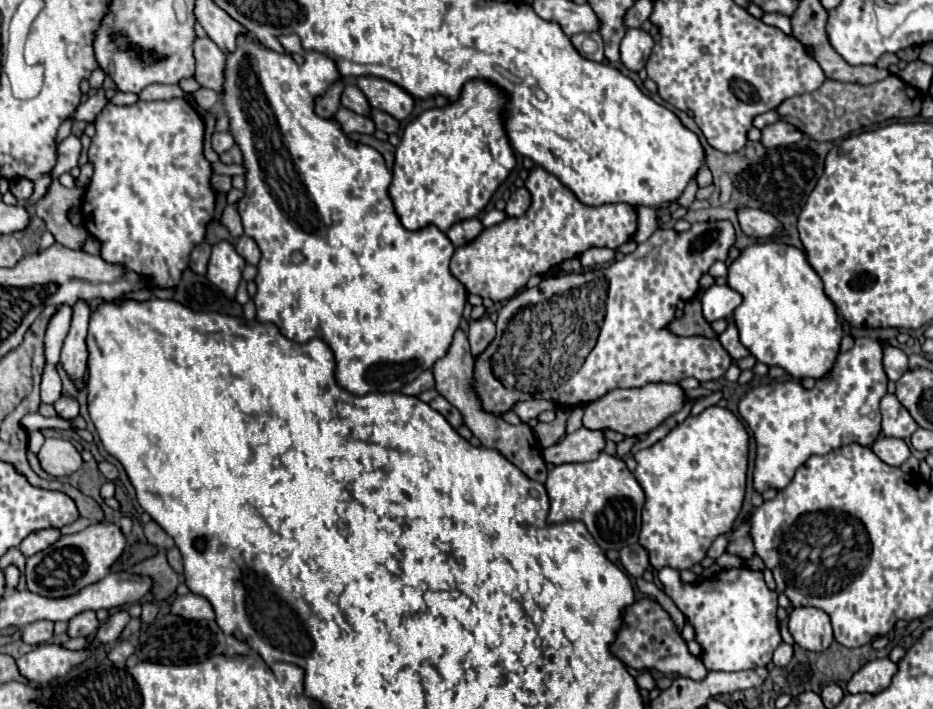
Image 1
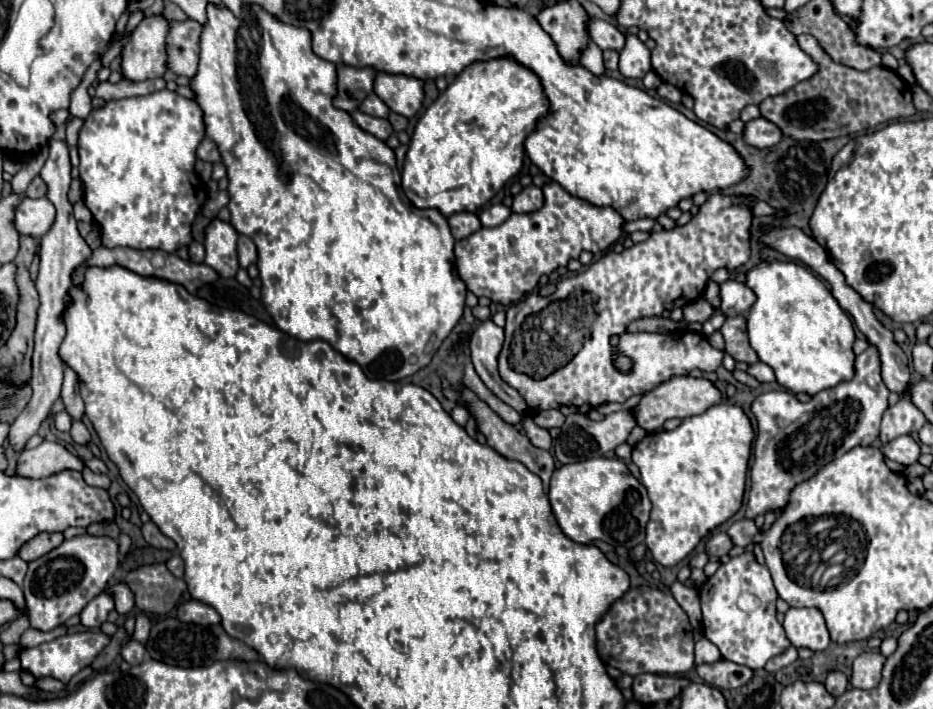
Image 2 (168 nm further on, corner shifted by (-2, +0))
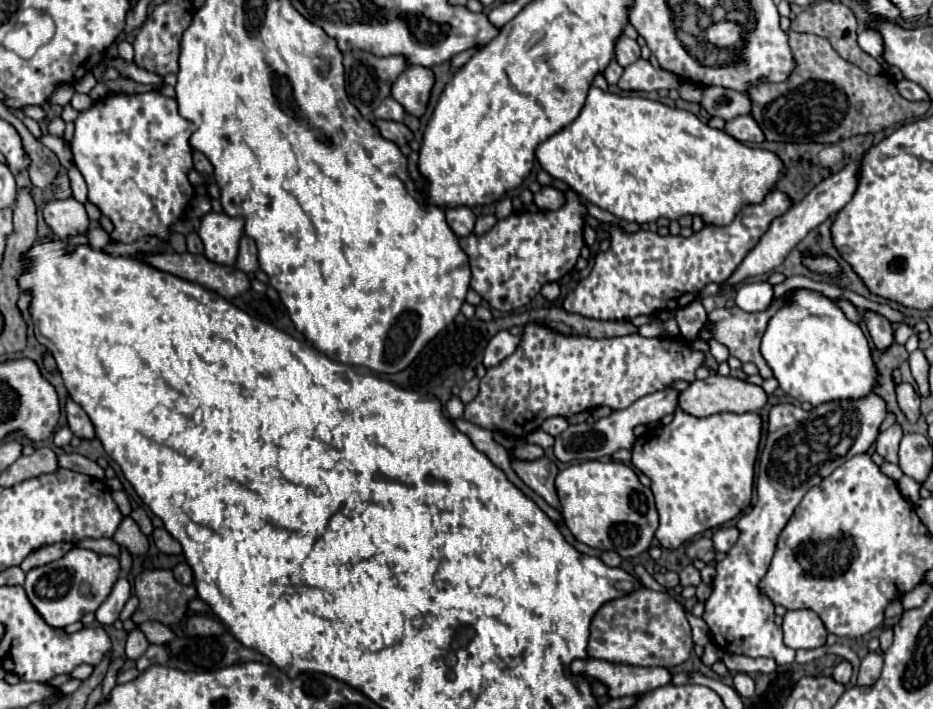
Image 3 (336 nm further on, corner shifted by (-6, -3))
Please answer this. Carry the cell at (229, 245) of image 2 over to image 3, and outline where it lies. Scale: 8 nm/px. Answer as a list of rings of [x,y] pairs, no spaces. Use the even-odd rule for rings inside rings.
[[[207,213],[201,221],[199,237],[205,245],[205,257],[217,265],[235,265],[243,221],[225,213]]]

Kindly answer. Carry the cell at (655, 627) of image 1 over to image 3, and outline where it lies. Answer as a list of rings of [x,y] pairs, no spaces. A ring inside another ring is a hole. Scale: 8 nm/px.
[[[641,587],[629,595],[605,603],[591,623],[589,657],[609,663],[623,663],[635,667],[665,667],[673,669],[689,659],[693,649],[691,625],[681,603],[661,591]]]

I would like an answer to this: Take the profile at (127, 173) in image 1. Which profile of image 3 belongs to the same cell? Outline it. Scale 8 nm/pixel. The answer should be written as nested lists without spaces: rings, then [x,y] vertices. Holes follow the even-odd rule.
[[[159,91],[147,93],[119,93],[95,101],[87,111],[81,111],[75,121],[75,135],[71,143],[73,161],[85,183],[89,187],[89,201],[113,223],[113,241],[135,243],[143,237],[159,237],[169,241],[171,225],[179,221],[181,213],[187,209],[195,197],[195,187],[189,183],[187,175],[193,169],[193,149],[189,137],[195,125],[179,115],[177,101],[165,97]]]

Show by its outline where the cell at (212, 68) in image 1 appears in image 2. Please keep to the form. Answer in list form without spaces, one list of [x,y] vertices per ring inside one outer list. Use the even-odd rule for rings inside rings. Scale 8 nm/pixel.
[[[169,20],[169,36],[165,40],[167,68],[177,76],[195,76],[197,72],[197,50],[199,50],[201,24],[195,20]]]

